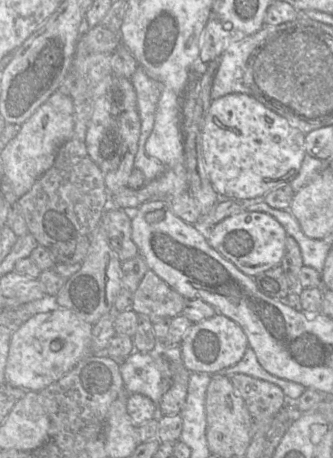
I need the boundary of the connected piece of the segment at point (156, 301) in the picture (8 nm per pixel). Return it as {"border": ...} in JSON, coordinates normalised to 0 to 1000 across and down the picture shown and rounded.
{"border":[[[450,587],[399,644],[399,677],[441,690],[456,707],[495,692],[544,688],[565,659],[565,653]]]}

